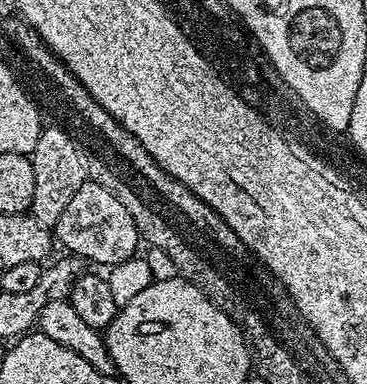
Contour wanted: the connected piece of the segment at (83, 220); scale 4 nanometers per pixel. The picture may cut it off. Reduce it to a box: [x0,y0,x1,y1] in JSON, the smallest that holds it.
[53,181,140,265]

